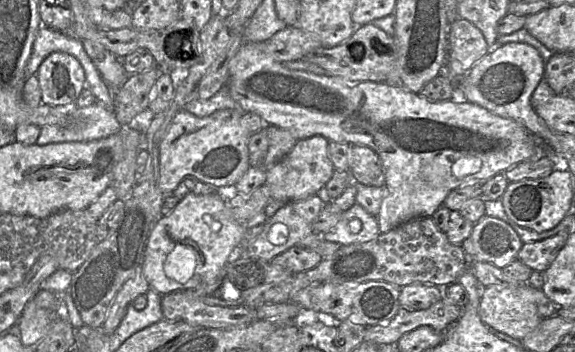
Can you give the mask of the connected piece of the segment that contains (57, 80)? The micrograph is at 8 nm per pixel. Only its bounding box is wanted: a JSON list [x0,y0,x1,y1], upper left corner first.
[35,52,86,105]

